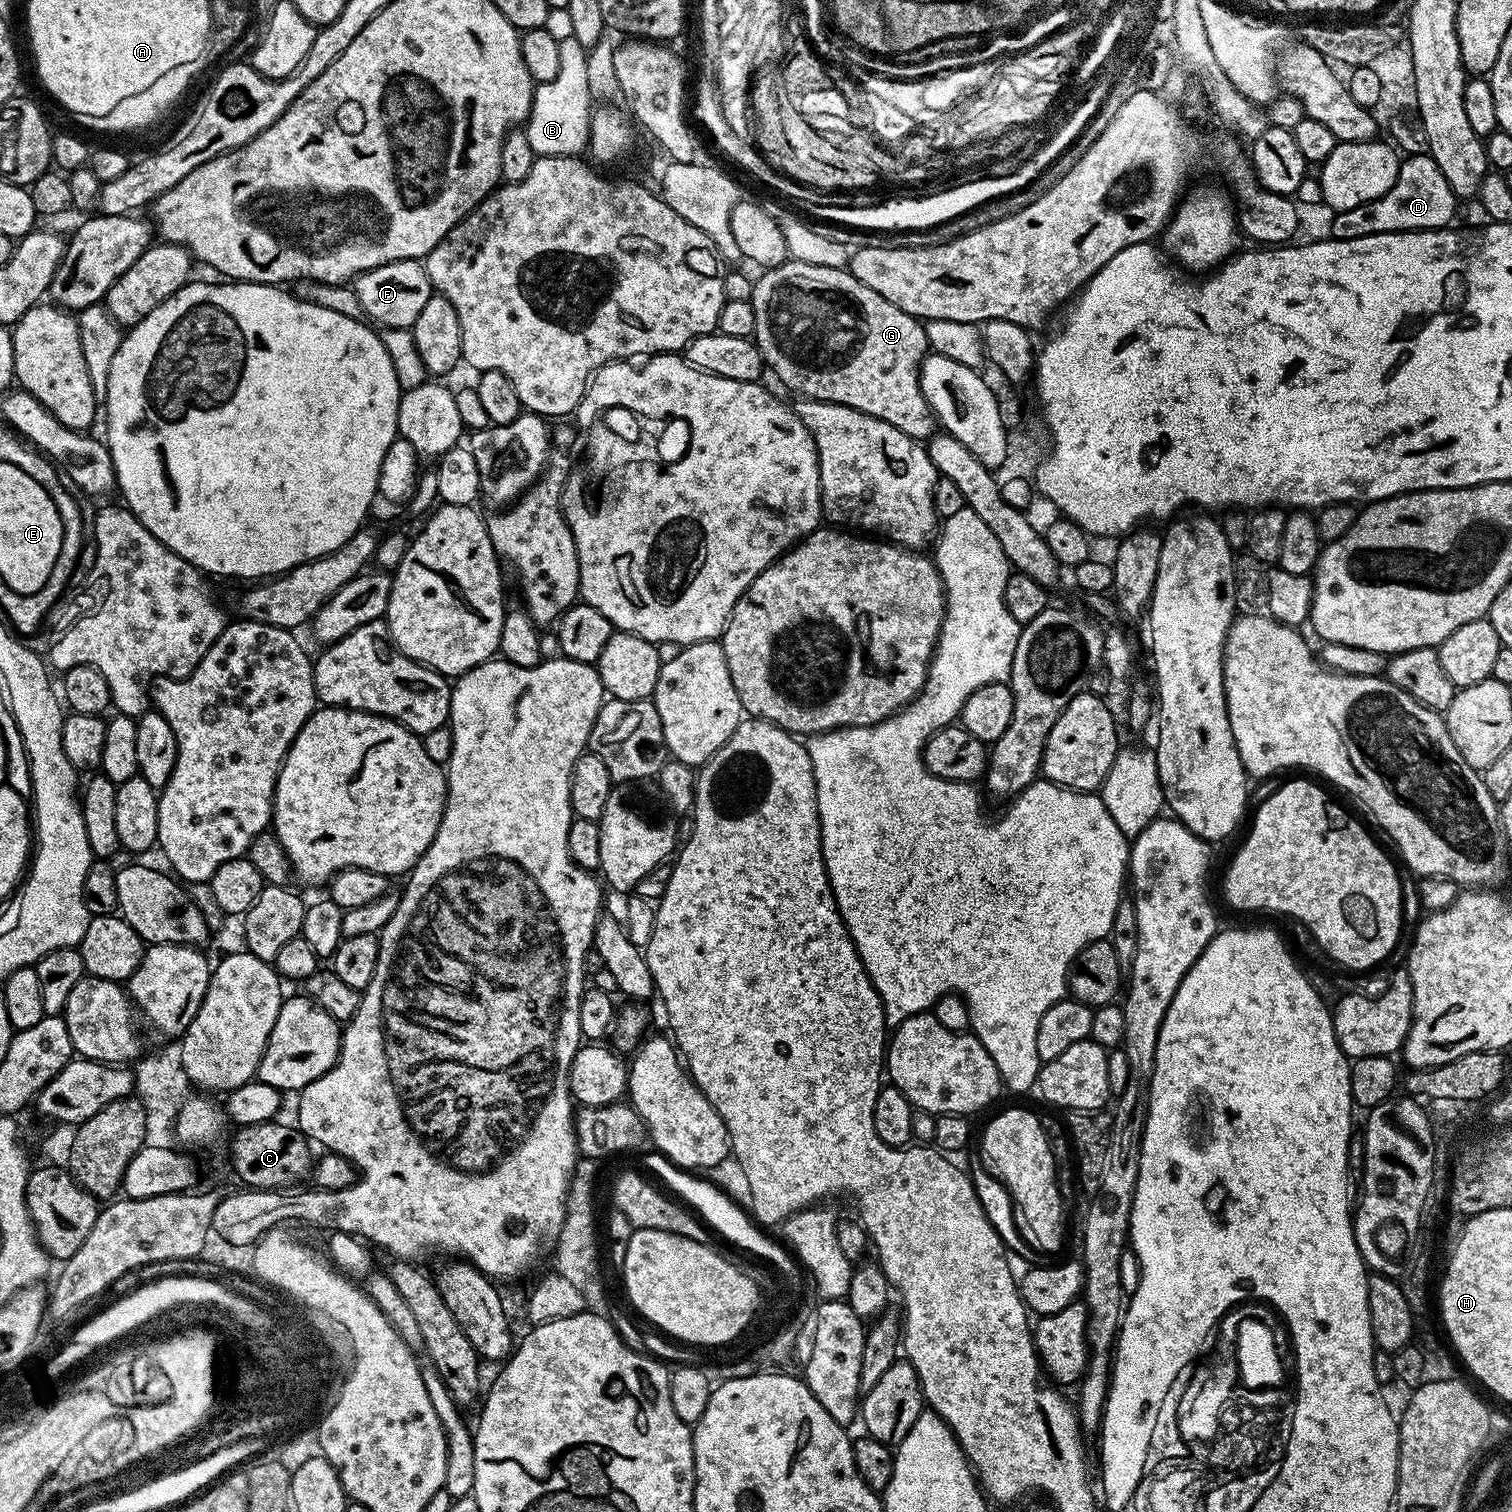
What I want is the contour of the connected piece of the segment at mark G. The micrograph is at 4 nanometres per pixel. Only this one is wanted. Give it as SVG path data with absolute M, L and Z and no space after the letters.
M789 258L783 264L779 264L777 268L769 268L759 274L761 276L757 275L752 285L751 301L754 306L754 326L756 327L754 339L760 348L760 353L764 355L765 365L790 391L797 392L795 395L800 398L850 406L862 414L870 414L882 422L890 422L890 426L902 430L902 434L906 434L911 440L917 442L927 441L937 431L936 414L926 402L920 389L920 363L930 352L928 339L924 333L924 324L921 321L917 320L915 316L906 314L906 310L898 310L898 306L894 306L894 302L886 302L886 298L882 298L882 294L874 294L874 290L870 290L870 286L862 286L862 282L858 282L858 278L854 278L851 272L844 268L814 266L810 262Z

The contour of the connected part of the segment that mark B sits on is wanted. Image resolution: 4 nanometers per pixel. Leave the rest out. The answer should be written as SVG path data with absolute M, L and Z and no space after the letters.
M571 34L559 39L559 70L555 80L533 89L531 114L524 131L537 156L576 156L587 149L594 97L587 81L587 49Z

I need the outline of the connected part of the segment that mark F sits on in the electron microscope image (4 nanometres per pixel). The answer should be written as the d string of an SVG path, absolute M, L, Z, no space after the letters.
M399 260L386 266L378 266L369 272L361 272L354 281L354 291L361 313L381 329L411 329L418 314L422 314L422 306L426 306L426 302L434 294L432 283L428 281L420 260Z

